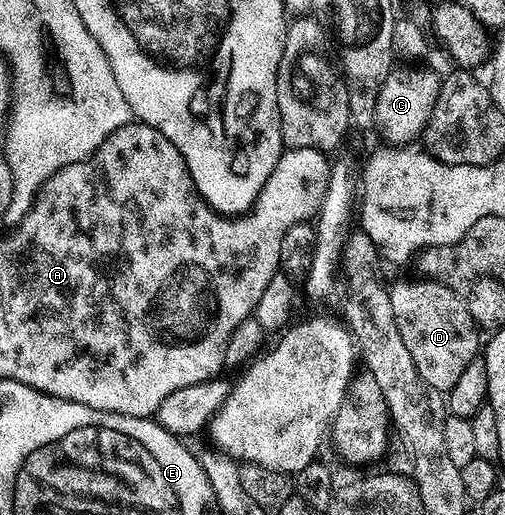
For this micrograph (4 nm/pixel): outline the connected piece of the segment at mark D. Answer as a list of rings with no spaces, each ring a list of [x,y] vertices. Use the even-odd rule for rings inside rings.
[[[397,282],[389,286],[391,312],[395,316],[395,328],[403,336],[403,345],[407,348],[419,376],[431,384],[431,388],[447,392],[455,388],[460,374],[479,356],[476,320],[467,312],[463,300],[451,292],[442,282]]]

